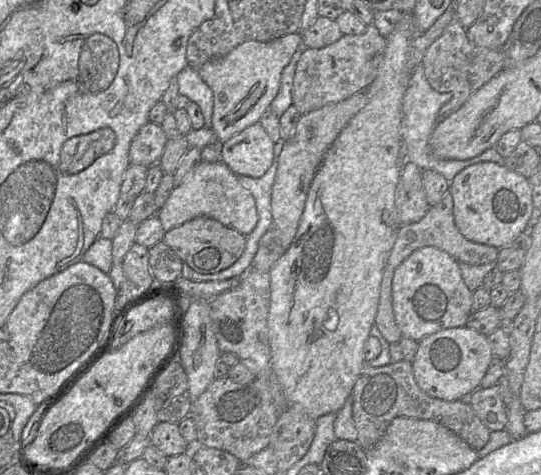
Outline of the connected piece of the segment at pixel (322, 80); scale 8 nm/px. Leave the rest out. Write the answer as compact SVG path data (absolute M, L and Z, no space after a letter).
M370 24L360 35L343 34L331 45L306 49L296 65L292 104L304 115L325 105L348 99L366 89L376 78L385 48L386 38L374 24Z

